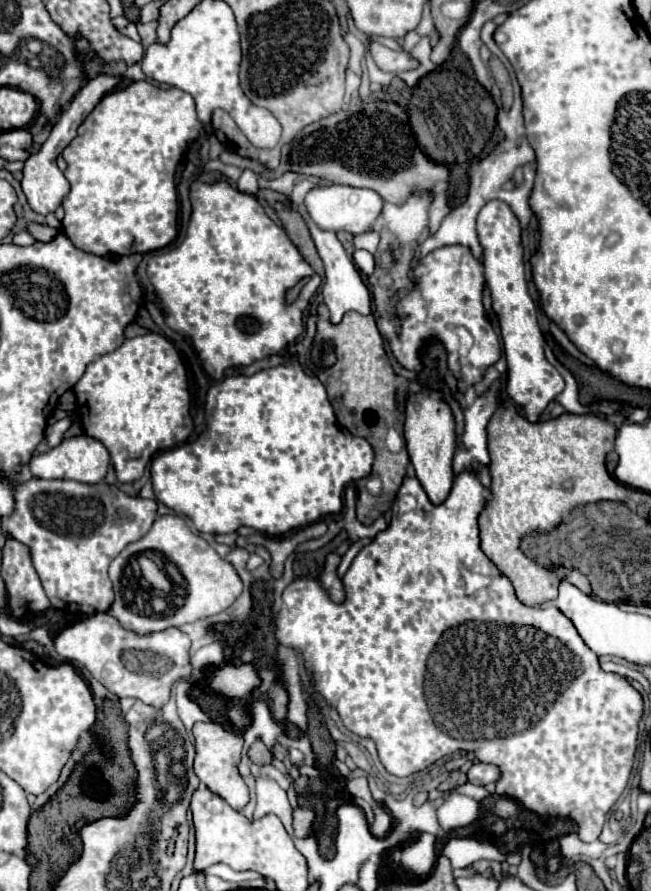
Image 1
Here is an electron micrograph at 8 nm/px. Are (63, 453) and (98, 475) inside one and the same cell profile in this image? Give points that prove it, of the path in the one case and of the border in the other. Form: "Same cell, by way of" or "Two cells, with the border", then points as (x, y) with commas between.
Same cell, by way of (67, 448), (77, 464), (83, 478)

